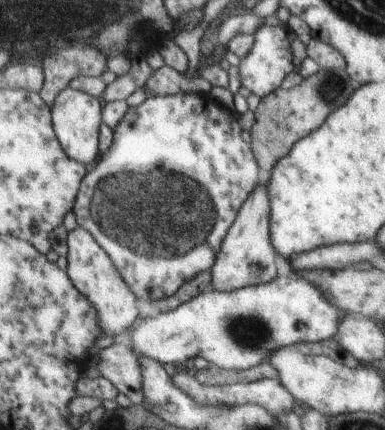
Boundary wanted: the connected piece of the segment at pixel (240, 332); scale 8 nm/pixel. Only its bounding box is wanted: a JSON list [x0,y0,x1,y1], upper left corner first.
[127,274,348,371]

